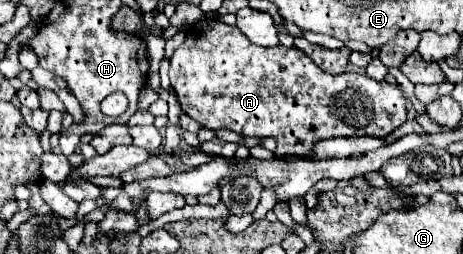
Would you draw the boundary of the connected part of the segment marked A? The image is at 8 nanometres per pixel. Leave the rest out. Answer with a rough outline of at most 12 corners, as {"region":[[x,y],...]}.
{"region":[[203,18],[171,86],[203,128],[313,158],[335,136],[389,136],[397,84],[327,74]]}

